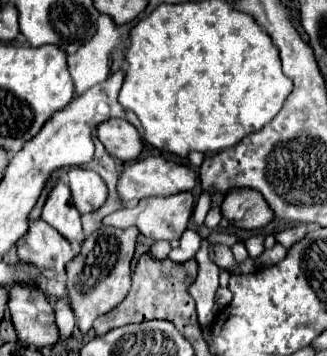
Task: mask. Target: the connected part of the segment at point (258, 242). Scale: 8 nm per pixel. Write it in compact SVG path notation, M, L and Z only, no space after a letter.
M259 234L259 236L251 236L249 240L245 240L245 248L247 248L247 252L249 252L249 258L253 258L253 260L257 260L261 254L263 254L263 234Z

